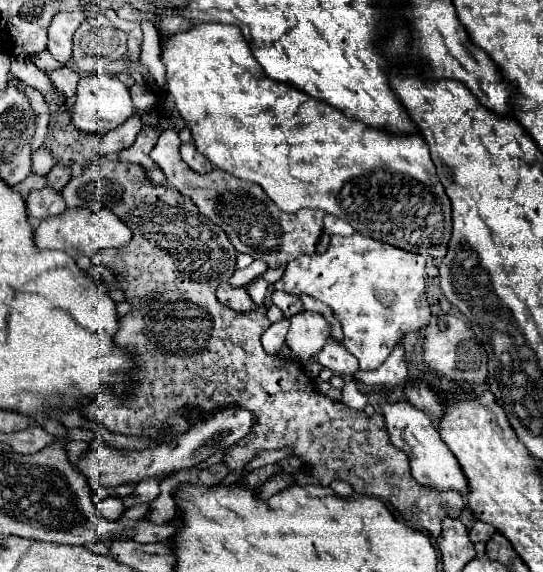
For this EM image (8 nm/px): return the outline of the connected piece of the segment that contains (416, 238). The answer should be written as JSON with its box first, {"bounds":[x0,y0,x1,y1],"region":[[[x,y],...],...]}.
{"bounds":[161,24,451,260],"region":[[[197,24],[161,42],[167,92],[179,116],[191,126],[195,148],[215,166],[241,180],[259,184],[283,210],[319,208],[349,222],[361,236],[397,246],[405,252],[441,260],[451,238],[451,202],[435,174],[429,148],[419,134],[389,136],[383,130],[347,118],[337,108],[305,92],[267,78],[233,24]]]}

